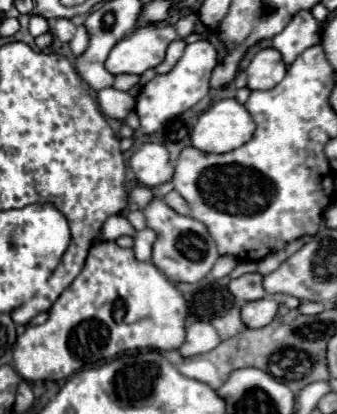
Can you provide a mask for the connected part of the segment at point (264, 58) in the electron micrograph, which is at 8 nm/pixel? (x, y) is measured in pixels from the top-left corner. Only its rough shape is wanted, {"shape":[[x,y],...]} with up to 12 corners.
{"shape":[[273,47],[247,67],[247,87],[273,89],[287,65]]}

